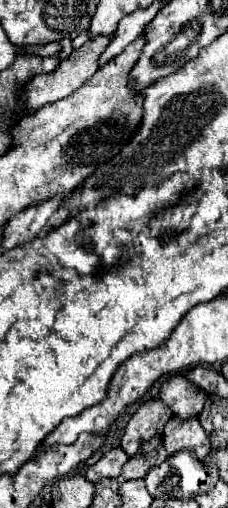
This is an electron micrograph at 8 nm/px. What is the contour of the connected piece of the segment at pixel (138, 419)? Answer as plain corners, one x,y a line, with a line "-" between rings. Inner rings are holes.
151,398
145,404
139,406
139,410
131,416
125,434
121,438
121,448
129,454
135,456
139,446
153,436
159,436
167,424
167,420
173,416
173,412
159,400

